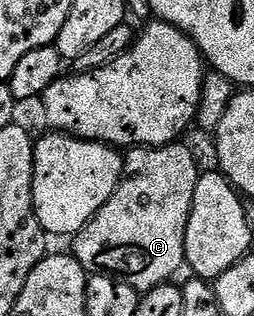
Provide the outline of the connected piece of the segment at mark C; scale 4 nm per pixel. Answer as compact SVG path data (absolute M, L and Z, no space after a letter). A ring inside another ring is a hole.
M182 142L164 144L161 148L135 146L125 153L124 175L118 189L104 202L93 220L73 237L72 255L95 276L112 276L130 284L140 294L151 292L156 286L173 281L186 262L186 231L192 210L192 194L196 194L196 182L200 167L194 156Z

